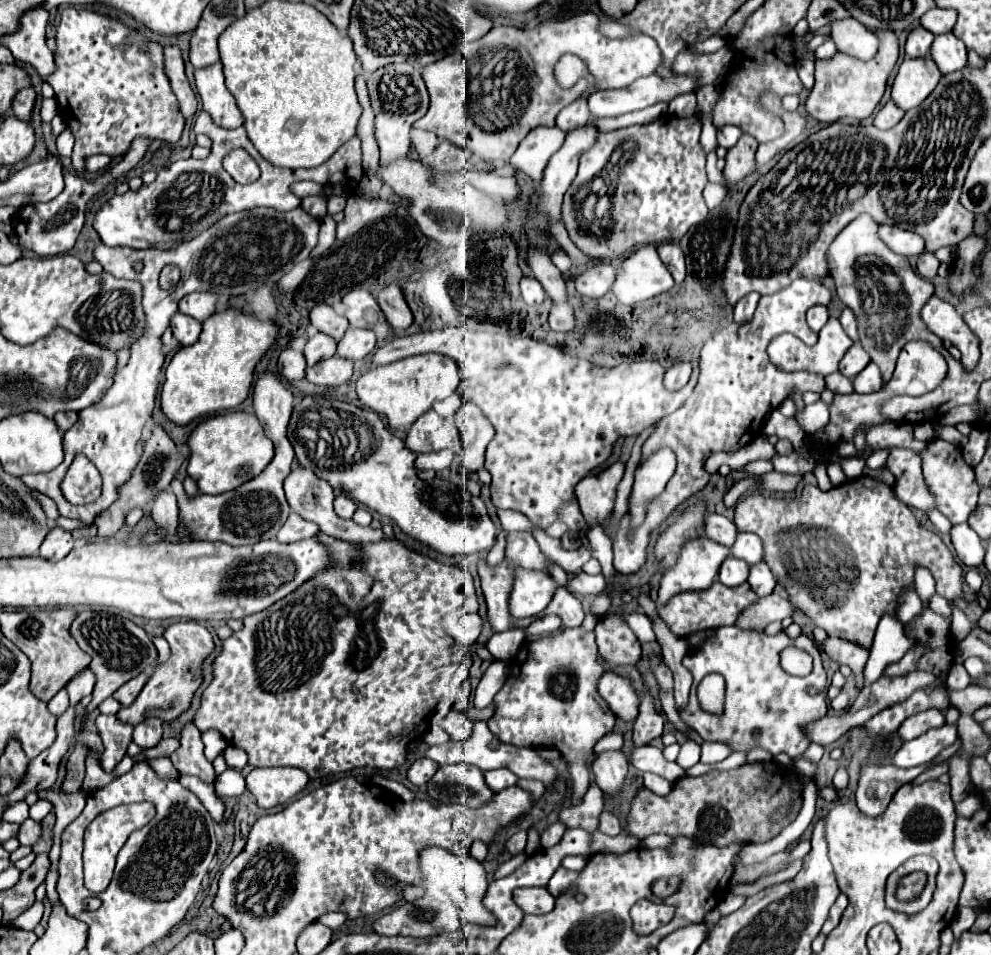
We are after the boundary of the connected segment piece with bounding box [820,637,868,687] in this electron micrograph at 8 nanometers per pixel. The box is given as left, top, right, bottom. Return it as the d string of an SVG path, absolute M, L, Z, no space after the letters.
M830 637L826 639L824 645L820 645L836 663L844 663L852 669L852 673L856 675L856 685L862 687L862 669L864 663L868 659L868 649L860 647L858 643L852 643L848 639L840 639L840 637Z

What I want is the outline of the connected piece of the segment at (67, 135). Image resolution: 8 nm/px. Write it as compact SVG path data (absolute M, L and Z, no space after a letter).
M68 127L58 135L58 153L62 155L70 155L74 147L74 139L72 139L72 131L68 131Z

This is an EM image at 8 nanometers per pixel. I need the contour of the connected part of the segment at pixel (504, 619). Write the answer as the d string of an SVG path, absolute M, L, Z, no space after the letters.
M480 561L478 567L480 583L482 583L482 593L486 599L488 607L488 623L492 631L508 631L508 629L520 629L526 627L530 621L528 619L512 619L508 613L508 593L512 589L512 571L508 569L506 563L490 569L486 567L484 561Z

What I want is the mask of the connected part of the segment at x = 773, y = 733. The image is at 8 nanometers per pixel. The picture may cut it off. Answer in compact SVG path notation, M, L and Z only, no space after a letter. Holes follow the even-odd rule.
M736 625L730 627L720 627L714 629L712 635L708 639L704 639L694 651L688 651L688 655L682 659L684 667L692 673L694 683L692 683L692 691L690 691L690 701L688 707L680 713L682 721L692 727L704 741L722 741L728 743L734 751L748 751L750 747L764 747L768 749L772 755L778 753L786 753L792 759L798 757L800 753L804 753L804 749L810 745L810 741L804 737L802 733L802 725L822 719L828 713L828 699L826 699L826 691L828 691L828 677L822 669L822 659L820 659L820 651L814 643L814 639L810 635L800 635L796 639L790 639L784 631L780 631L778 635L766 635L766 633L756 633L756 631L746 631L740 629ZM788 645L796 645L804 651L808 651L814 657L814 669L810 675L806 677L792 677L788 673L784 673L780 669L778 663L778 653L788 647ZM708 673L720 673L726 679L726 697L724 697L724 711L722 715L714 715L708 713L700 707L696 689L700 685L700 681L704 679L704 675ZM754 731L758 731L760 735L754 737Z

